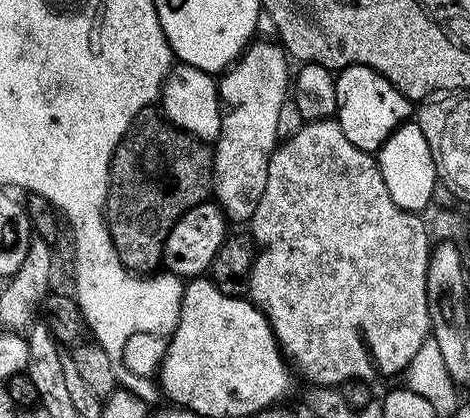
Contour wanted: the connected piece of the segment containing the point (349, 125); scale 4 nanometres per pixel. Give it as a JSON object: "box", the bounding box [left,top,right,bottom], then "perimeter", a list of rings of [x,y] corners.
{"box":[335,64,413,154],"perimeter":[[[351,64],[347,68],[338,69],[335,76],[337,90],[337,121],[345,137],[357,150],[375,154],[383,147],[399,125],[412,115],[413,104],[406,96],[402,96],[397,89],[388,82],[377,70],[369,66]]]}

